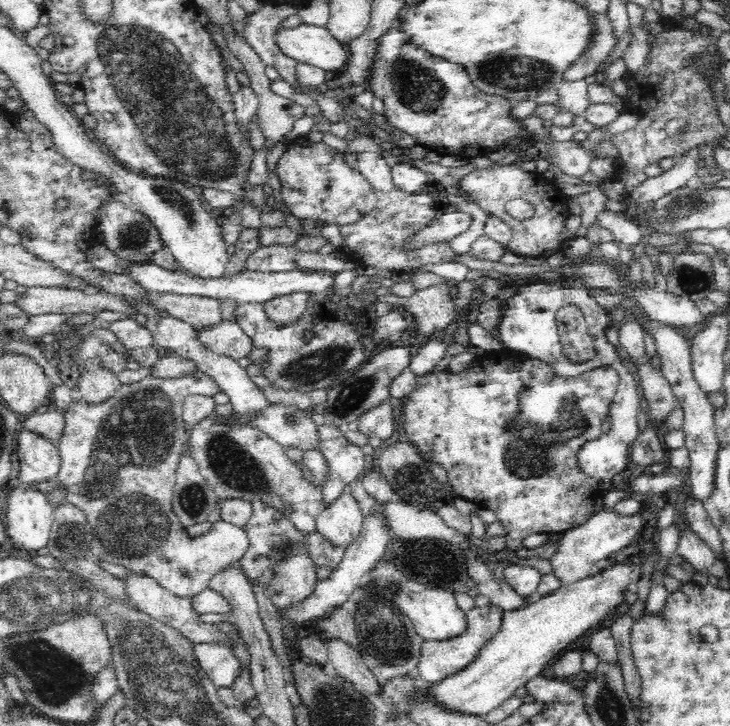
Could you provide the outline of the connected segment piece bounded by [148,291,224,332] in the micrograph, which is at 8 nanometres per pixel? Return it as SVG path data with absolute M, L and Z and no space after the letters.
M148 292L148 299L173 318L190 324L196 330L206 331L223 319L220 301L214 297Z

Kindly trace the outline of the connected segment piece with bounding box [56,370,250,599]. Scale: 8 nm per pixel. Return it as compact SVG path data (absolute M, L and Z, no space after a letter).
M200 370L192 373L191 377L184 376L180 379L164 379L163 377L152 375L144 376L144 380L136 380L136 383L122 384L108 400L104 400L100 404L92 404L81 398L71 400L70 405L64 410L64 434L62 434L62 438L60 438L60 442L57 444L61 457L61 470L56 477L63 484L64 498L82 510L86 515L88 526L93 529L93 539L89 544L88 550L90 554L94 558L97 558L98 561L105 560L106 562L112 562L112 564L120 564L125 566L129 571L150 576L166 588L166 590L182 598L194 599L194 596L198 596L200 592L204 592L204 590L210 588L212 577L217 572L224 570L230 563L239 561L246 554L248 546L250 546L250 539L248 539L248 533L244 527L230 524L222 519L215 522L210 530L202 534L202 536L191 538L187 533L187 528L180 523L178 515L172 510L172 489L176 480L180 454L184 452L189 441L187 427L183 419L183 405L191 395L214 396L218 392L220 392L218 385L210 377L206 377L205 373L200 372Z

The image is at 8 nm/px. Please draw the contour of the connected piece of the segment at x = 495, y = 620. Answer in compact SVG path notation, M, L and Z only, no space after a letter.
M480 601L477 607L465 613L465 629L459 635L446 640L424 641L420 645L420 656L415 672L422 683L438 684L448 676L454 676L468 668L478 658L480 650L496 636L504 622L504 610L498 606Z

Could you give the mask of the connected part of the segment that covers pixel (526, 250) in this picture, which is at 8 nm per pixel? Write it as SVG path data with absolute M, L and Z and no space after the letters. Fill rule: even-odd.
M518 164L502 165L493 169L475 169L465 175L458 183L470 195L472 202L478 204L486 213L500 217L512 229L511 239L508 241L507 250L524 258L548 258L554 252L564 250L562 244L570 246L574 238L584 235L582 230L570 235L566 227L569 196L562 194L553 179L546 179L542 173L526 172ZM523 198L534 206L534 214L528 219L515 219L506 212L504 205L508 200Z

